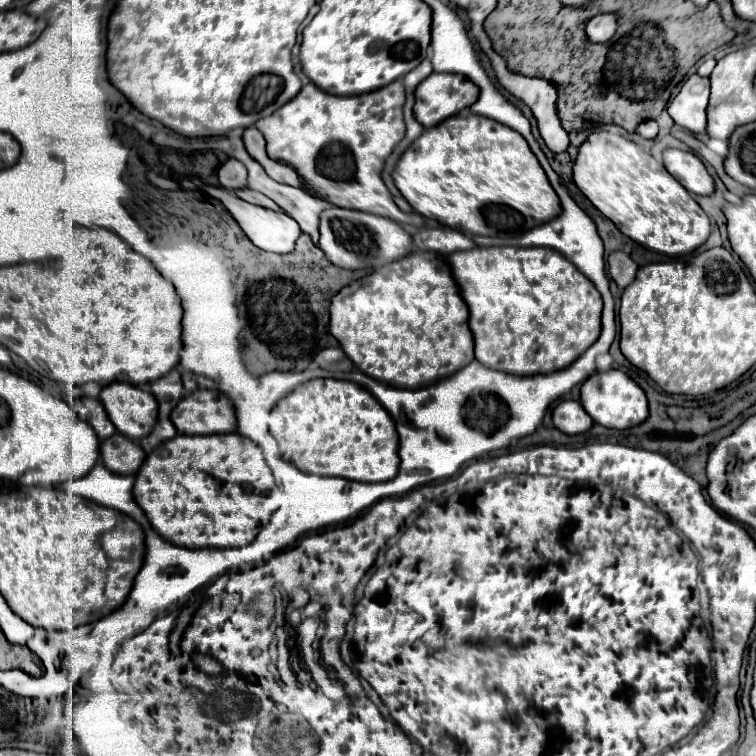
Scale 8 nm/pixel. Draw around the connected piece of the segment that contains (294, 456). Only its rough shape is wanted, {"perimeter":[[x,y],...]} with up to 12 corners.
{"perimeter":[[312,379],[270,433],[304,473],[398,475],[390,413],[354,381]]}

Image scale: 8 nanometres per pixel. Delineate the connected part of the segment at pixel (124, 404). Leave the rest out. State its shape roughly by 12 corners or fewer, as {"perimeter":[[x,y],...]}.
{"perimeter":[[130,383],[102,389],[120,433],[140,441],[156,425],[152,393]]}

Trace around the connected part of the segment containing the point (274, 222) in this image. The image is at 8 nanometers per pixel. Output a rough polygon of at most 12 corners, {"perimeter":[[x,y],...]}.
{"perimeter":[[204,187],[262,251],[290,253],[300,225],[250,205],[234,191]]}

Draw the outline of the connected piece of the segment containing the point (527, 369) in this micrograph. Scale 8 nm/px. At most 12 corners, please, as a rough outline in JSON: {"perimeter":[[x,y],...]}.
{"perimeter":[[548,247],[446,257],[476,359],[512,375],[572,365],[602,295]]}

